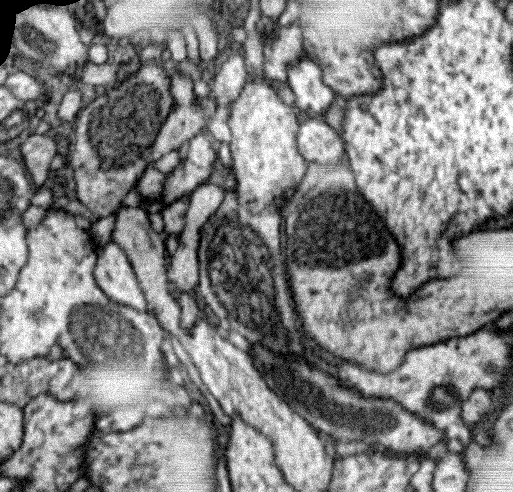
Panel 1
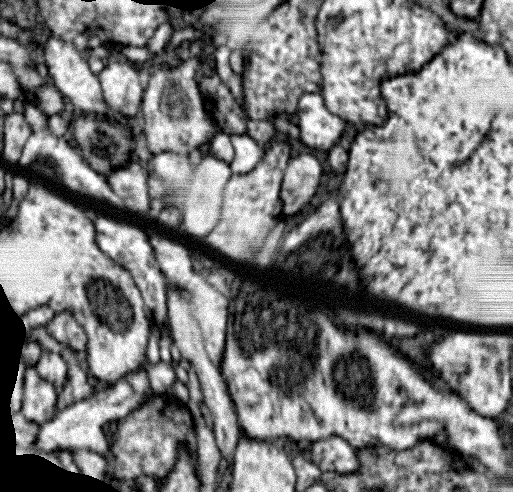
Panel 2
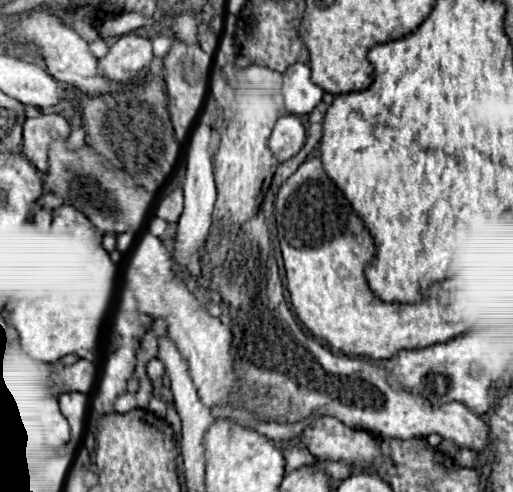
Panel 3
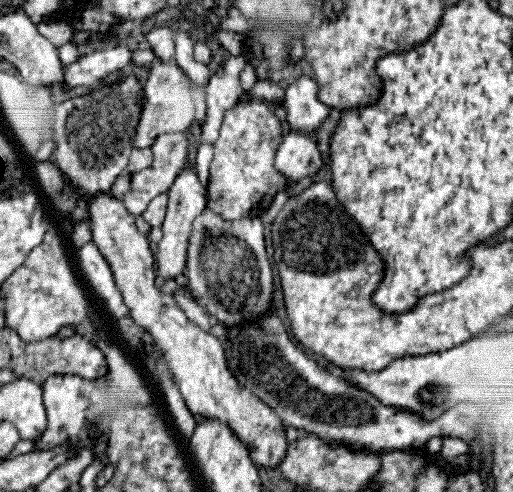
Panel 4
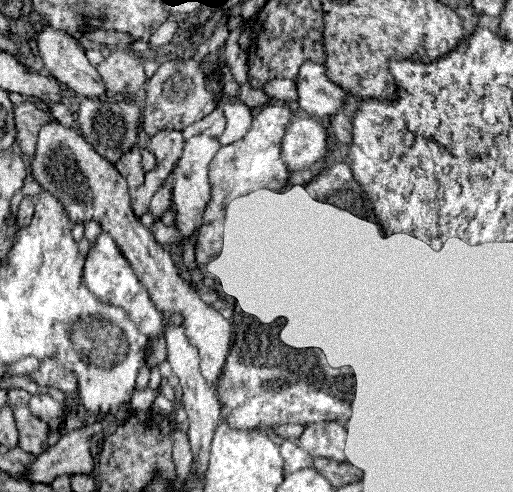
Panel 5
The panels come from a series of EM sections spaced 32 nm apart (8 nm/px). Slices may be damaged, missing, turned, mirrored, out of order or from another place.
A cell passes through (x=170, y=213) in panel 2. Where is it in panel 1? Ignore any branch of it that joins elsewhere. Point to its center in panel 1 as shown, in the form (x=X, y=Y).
(x=175, y=213)

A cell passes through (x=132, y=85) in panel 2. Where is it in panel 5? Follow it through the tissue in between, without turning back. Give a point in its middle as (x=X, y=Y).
(x=122, y=74)

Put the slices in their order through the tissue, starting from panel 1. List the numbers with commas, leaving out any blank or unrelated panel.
1, 4, 3, 5, 2

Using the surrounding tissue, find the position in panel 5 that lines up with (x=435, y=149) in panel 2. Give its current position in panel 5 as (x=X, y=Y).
(x=450, y=137)

